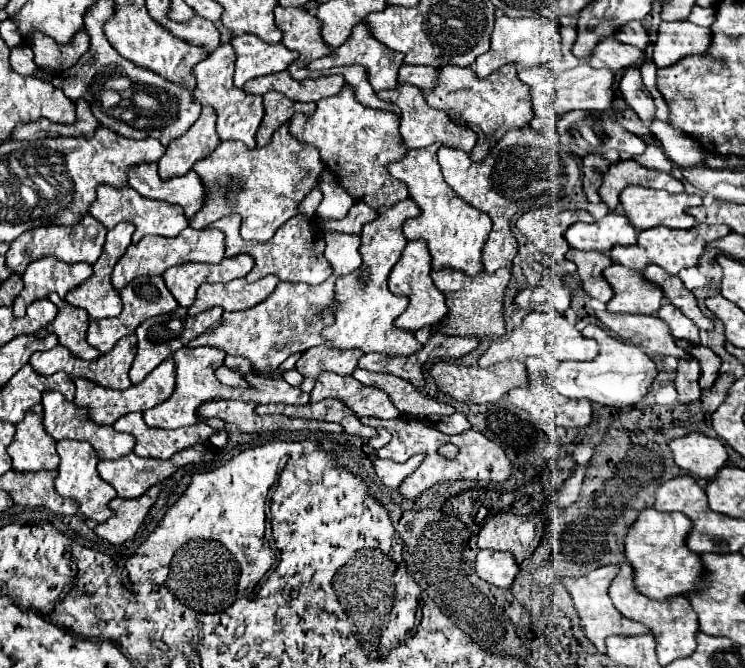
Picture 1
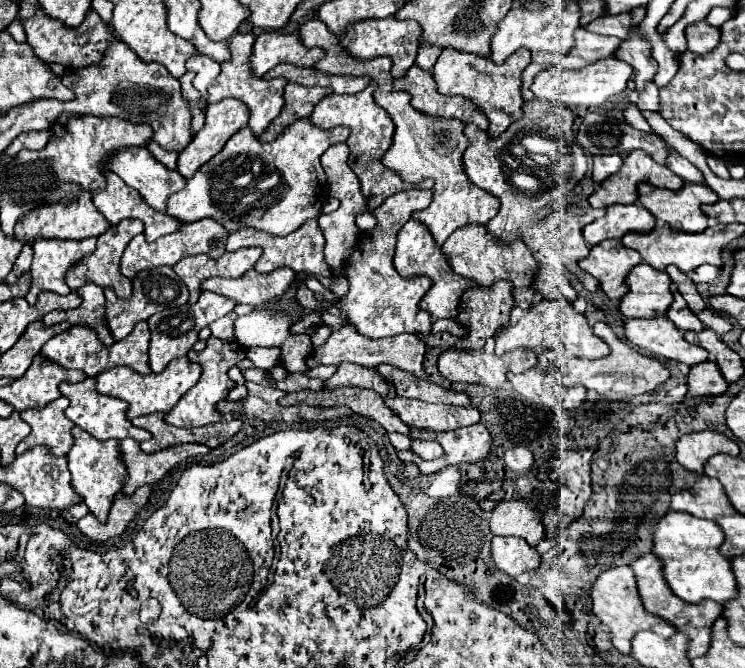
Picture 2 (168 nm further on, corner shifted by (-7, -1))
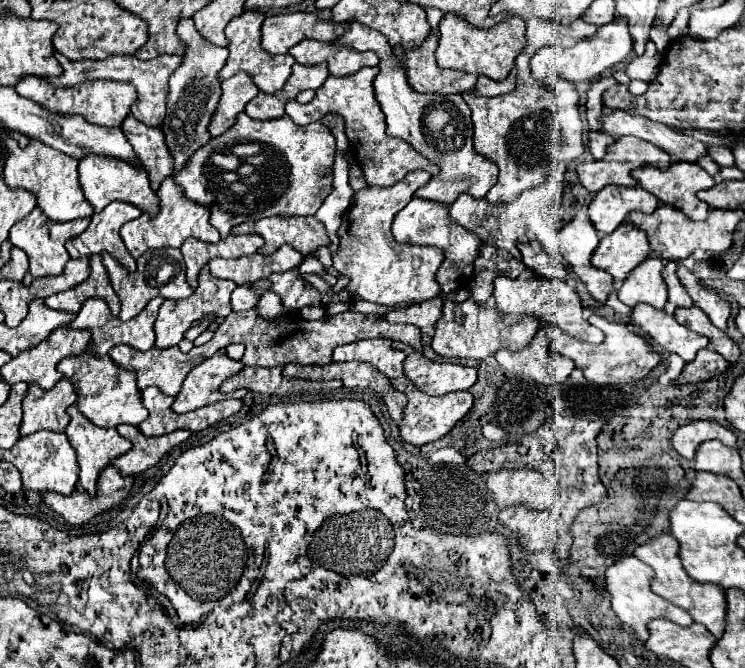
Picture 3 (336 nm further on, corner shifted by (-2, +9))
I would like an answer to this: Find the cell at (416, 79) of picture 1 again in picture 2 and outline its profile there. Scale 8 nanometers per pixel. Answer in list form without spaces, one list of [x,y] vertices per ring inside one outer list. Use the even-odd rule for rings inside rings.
[[[423,46],[423,48],[419,48],[419,54],[417,54],[415,64],[417,64],[419,68],[425,68],[427,72],[431,72],[431,68],[433,68],[433,64],[437,62],[439,54],[441,54],[441,50],[439,50],[437,46]]]

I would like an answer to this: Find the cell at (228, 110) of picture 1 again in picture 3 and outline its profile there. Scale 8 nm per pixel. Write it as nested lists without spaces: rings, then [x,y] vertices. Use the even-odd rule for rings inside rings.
[[[244,10],[240,16],[230,20],[230,24],[226,26],[226,36],[230,40],[230,46],[228,46],[230,56],[228,56],[228,62],[220,70],[218,76],[220,76],[220,80],[226,80],[226,78],[234,76],[238,70],[244,70],[244,72],[254,76],[254,82],[262,92],[278,92],[284,86],[284,82],[290,78],[292,64],[296,60],[290,54],[282,54],[282,56],[268,54],[260,46],[260,40],[262,40],[260,26],[262,26],[262,22],[264,22],[264,14],[260,14],[258,10]]]

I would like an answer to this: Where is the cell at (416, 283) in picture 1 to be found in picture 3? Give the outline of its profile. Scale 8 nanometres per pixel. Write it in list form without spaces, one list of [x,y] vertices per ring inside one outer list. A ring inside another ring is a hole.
[[[414,198],[404,210],[400,210],[396,214],[392,232],[398,242],[420,244],[420,246],[432,244],[446,252],[446,260],[438,268],[438,276],[436,276],[444,294],[450,294],[454,290],[468,286],[472,272],[474,272],[474,260],[478,256],[478,248],[482,242],[480,242],[480,238],[476,238],[476,234],[472,234],[470,230],[464,230],[460,224],[452,222],[450,206],[444,206],[442,202],[428,202],[422,198]]]

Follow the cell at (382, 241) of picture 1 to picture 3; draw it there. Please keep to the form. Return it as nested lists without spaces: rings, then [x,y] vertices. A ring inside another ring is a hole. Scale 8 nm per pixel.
[[[414,170],[408,172],[400,182],[386,188],[364,188],[354,194],[352,204],[346,212],[348,232],[342,232],[342,224],[338,228],[340,246],[332,252],[334,268],[340,274],[350,276],[348,292],[354,292],[356,298],[396,306],[400,302],[424,302],[440,294],[440,286],[436,282],[436,272],[444,262],[444,252],[438,246],[408,246],[396,242],[392,238],[392,220],[394,216],[412,200],[414,192],[422,188],[430,180],[428,172]]]

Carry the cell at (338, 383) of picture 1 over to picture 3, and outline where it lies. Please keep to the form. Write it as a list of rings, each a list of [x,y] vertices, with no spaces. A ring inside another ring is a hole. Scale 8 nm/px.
[[[390,338],[380,340],[360,340],[352,344],[338,346],[332,354],[334,362],[346,362],[346,360],[358,360],[368,362],[374,368],[378,368],[382,374],[386,374],[390,380],[396,376],[402,376],[402,362],[406,354],[402,350],[392,348]]]

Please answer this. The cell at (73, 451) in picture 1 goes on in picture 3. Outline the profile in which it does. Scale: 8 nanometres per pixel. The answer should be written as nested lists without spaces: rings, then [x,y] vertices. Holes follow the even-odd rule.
[[[72,404],[68,408],[68,414],[70,414],[70,424],[66,428],[66,436],[72,444],[72,448],[76,450],[76,458],[78,458],[78,466],[80,466],[80,486],[90,494],[94,496],[96,494],[96,480],[98,480],[98,472],[106,466],[110,466],[112,458],[128,452],[132,448],[132,442],[128,442],[126,438],[122,438],[118,434],[116,428],[100,428],[100,426],[94,426],[88,418],[84,418],[84,414],[80,414],[80,410],[76,408],[76,404]]]

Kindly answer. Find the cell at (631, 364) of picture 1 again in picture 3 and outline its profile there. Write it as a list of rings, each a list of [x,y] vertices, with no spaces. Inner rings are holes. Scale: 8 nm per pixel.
[[[596,314],[590,316],[590,324],[598,326],[606,334],[606,340],[602,344],[580,342],[576,338],[568,336],[568,334],[560,334],[556,340],[550,342],[552,350],[556,350],[556,352],[574,360],[576,368],[582,370],[584,378],[590,384],[630,384],[630,382],[638,382],[638,380],[646,378],[648,372],[654,366],[658,366],[658,362],[660,362],[658,352],[642,336],[628,330],[628,326],[608,322],[606,318],[596,316]]]

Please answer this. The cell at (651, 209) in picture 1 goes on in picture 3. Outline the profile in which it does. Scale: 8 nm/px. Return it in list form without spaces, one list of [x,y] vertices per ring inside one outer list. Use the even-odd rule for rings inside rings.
[[[672,162],[672,166],[668,166],[668,170],[660,170],[654,166],[640,166],[636,170],[632,170],[632,176],[640,182],[640,186],[648,192],[652,192],[660,202],[664,204],[672,204],[676,206],[680,212],[684,212],[688,218],[692,220],[704,220],[708,216],[708,204],[702,202],[696,192],[698,190],[708,190],[714,186],[714,178],[702,170],[698,164],[690,164],[690,162]]]

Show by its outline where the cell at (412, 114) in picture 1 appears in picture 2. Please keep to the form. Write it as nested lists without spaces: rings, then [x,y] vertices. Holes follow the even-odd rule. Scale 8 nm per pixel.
[[[411,66],[403,78],[395,80],[393,88],[409,92],[413,96],[411,106],[433,118],[457,118],[463,124],[475,124],[481,130],[487,130],[489,126],[483,112],[469,104],[469,100],[439,94],[433,76],[419,66]]]

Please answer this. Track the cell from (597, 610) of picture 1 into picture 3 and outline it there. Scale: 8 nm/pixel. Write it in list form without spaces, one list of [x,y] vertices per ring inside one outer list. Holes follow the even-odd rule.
[[[626,556],[624,560],[612,564],[606,570],[606,590],[612,596],[612,608],[624,624],[628,624],[636,630],[636,636],[642,642],[648,640],[648,622],[654,618],[666,618],[680,626],[690,626],[694,622],[686,610],[680,610],[678,606],[674,606],[668,600],[654,594],[650,588],[650,582],[652,582],[652,568],[644,562],[640,562],[636,556]]]

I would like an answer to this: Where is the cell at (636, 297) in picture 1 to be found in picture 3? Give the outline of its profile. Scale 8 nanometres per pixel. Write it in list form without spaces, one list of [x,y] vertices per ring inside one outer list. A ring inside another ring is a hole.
[[[646,258],[640,266],[628,274],[622,288],[618,290],[618,298],[628,304],[636,306],[640,302],[654,306],[656,310],[664,310],[664,304],[668,300],[666,284],[662,278],[662,260],[658,258]]]

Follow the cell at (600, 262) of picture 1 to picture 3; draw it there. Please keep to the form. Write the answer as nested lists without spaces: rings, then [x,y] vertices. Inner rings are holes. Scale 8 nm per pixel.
[[[622,224],[600,240],[600,246],[592,256],[592,264],[608,270],[616,282],[624,282],[630,270],[644,262],[650,252],[652,248],[648,246],[644,230],[636,230],[632,224]]]

